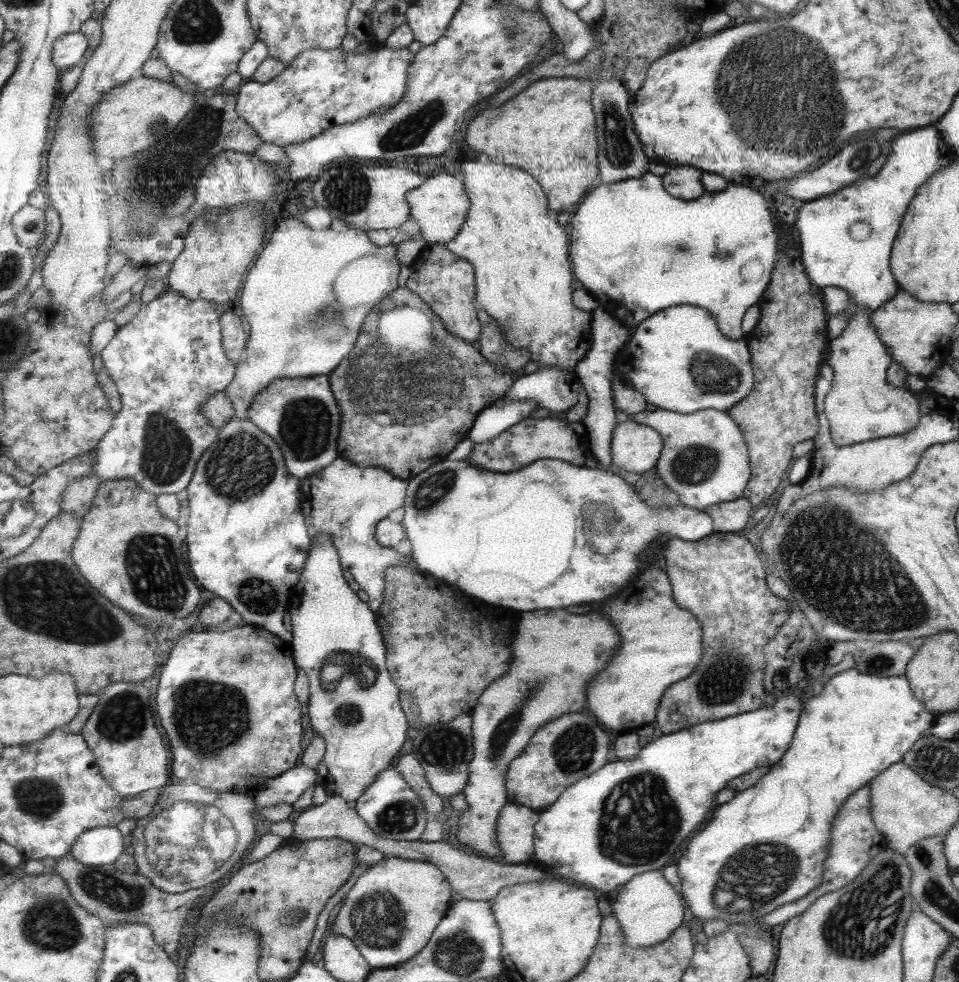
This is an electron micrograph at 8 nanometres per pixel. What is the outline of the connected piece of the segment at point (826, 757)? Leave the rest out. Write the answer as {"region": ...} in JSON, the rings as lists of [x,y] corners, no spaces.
{"region":[[[856,668],[835,673],[827,678],[818,695],[807,694],[804,700],[790,748],[782,759],[768,768],[769,774],[753,786],[737,791],[729,803],[719,805],[715,816],[677,860],[678,887],[683,902],[692,917],[702,923],[723,920],[730,929],[752,928],[749,922],[809,895],[822,882],[823,864],[832,839],[830,828],[839,807],[883,770],[902,761],[903,755],[937,718],[913,695],[913,688],[904,675],[868,675]]]}

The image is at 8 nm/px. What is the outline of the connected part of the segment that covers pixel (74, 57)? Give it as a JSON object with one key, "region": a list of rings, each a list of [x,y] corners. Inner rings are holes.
{"region":[[[81,31],[62,36],[55,45],[54,61],[64,71],[81,64],[90,42]]]}

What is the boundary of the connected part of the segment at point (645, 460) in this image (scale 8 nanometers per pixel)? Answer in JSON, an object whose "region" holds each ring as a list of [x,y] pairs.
{"region":[[[621,418],[612,432],[611,460],[627,472],[651,476],[661,458],[663,443],[654,428]]]}

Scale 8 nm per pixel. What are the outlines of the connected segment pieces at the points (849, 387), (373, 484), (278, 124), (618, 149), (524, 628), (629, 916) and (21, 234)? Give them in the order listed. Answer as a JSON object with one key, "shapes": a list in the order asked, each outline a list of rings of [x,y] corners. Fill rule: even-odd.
{"shapes":[[[[824,287],[822,290],[822,301],[825,304],[827,318],[845,314],[847,316],[847,327],[841,335],[829,339],[828,354],[825,363],[832,370],[832,379],[829,393],[825,399],[825,415],[829,421],[830,436],[837,445],[852,445],[866,440],[891,437],[905,434],[917,426],[921,418],[921,409],[917,395],[911,394],[905,386],[893,387],[886,381],[887,367],[892,363],[889,348],[878,336],[874,324],[871,322],[872,311],[869,308],[860,308],[850,302],[846,290],[836,287]]],[[[336,458],[329,466],[304,479],[306,491],[303,501],[303,516],[307,516],[307,524],[311,524],[311,538],[315,535],[328,535],[330,543],[339,556],[341,570],[351,574],[353,580],[359,585],[360,594],[364,597],[366,604],[374,611],[382,604],[385,570],[390,566],[406,563],[406,557],[377,542],[375,530],[379,520],[385,519],[389,510],[396,508],[401,511],[408,483],[408,479],[394,477],[384,468],[359,468],[358,465],[342,458]]],[[[385,46],[362,54],[354,51],[343,53],[341,48],[331,50],[311,48],[293,59],[284,71],[268,83],[261,84],[251,80],[238,86],[237,111],[247,124],[261,137],[262,142],[273,143],[281,148],[290,144],[305,142],[331,127],[350,123],[378,111],[379,107],[394,106],[403,98],[407,87],[407,72],[415,56],[406,48],[387,48]]],[[[595,78],[596,85],[591,94],[591,104],[595,112],[595,130],[597,134],[597,162],[599,162],[599,182],[618,183],[630,178],[639,178],[647,172],[647,158],[641,152],[641,144],[633,134],[633,120],[629,106],[630,95],[621,81],[611,78]]],[[[565,610],[555,612],[523,612],[519,614],[519,622],[513,625],[513,640],[511,650],[515,654],[515,660],[511,662],[509,678],[501,676],[487,687],[487,692],[479,696],[479,704],[473,707],[471,712],[471,735],[473,738],[473,758],[467,766],[467,784],[463,787],[467,811],[459,812],[457,832],[455,838],[459,844],[463,844],[471,855],[480,856],[497,863],[503,862],[498,845],[498,816],[505,808],[507,798],[505,796],[506,773],[511,761],[517,759],[529,746],[534,733],[545,722],[559,718],[561,714],[577,712],[585,704],[585,682],[593,678],[609,660],[613,648],[617,646],[619,638],[615,630],[611,628],[609,620],[605,620],[601,614],[585,614],[585,616],[573,616]]],[[[660,870],[633,876],[629,883],[622,883],[604,897],[622,927],[624,945],[629,948],[640,949],[661,943],[681,924],[681,898],[673,886],[663,879]]],[[[30,202],[26,207],[23,207],[17,215],[14,216],[14,231],[18,236],[19,242],[23,247],[27,249],[33,249],[39,247],[43,240],[46,238],[47,223],[46,223],[46,212],[42,206],[33,206]]]]}

